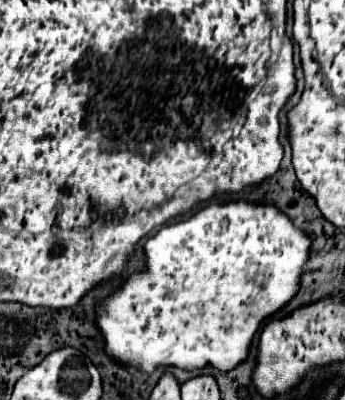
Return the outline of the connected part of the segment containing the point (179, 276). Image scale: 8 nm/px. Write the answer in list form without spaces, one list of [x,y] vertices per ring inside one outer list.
[[[245,200],[227,202],[227,204],[209,204],[207,208],[203,208],[201,212],[197,212],[189,220],[161,228],[145,244],[147,268],[143,272],[131,274],[127,278],[127,282],[123,284],[123,288],[119,288],[101,306],[97,306],[97,324],[103,332],[107,354],[113,356],[115,360],[127,362],[129,366],[141,368],[143,372],[153,372],[155,366],[159,366],[159,364],[175,364],[185,370],[197,370],[197,368],[205,368],[209,364],[219,370],[231,370],[233,366],[237,366],[245,358],[249,342],[251,342],[257,326],[261,324],[261,320],[265,320],[269,314],[275,314],[279,308],[283,308],[295,296],[295,292],[299,288],[299,276],[301,276],[303,264],[307,260],[307,248],[309,248],[309,238],[305,236],[303,230],[295,228],[285,214],[281,214],[273,206],[259,206],[259,204],[251,204]]]

